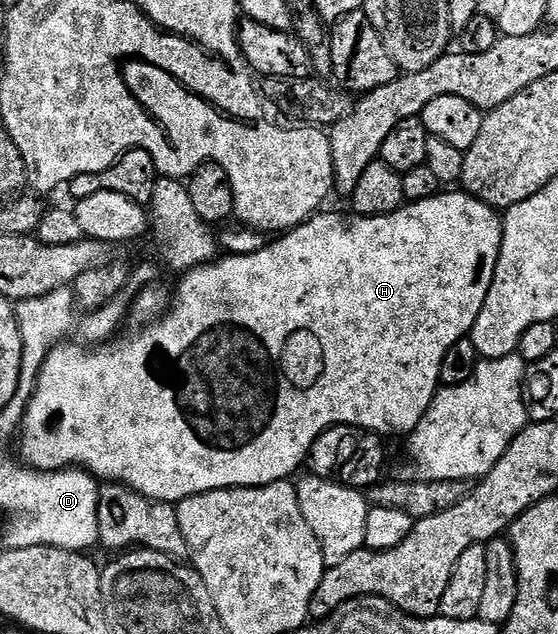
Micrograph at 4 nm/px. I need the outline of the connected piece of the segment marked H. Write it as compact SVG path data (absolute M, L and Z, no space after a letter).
M455 190L440 191L438 196L425 198L416 204L404 203L403 207L388 216L357 216L354 214L342 216L339 212L320 211L312 216L306 224L298 224L290 232L272 239L275 240L272 244L270 241L264 248L253 254L245 254L244 256L227 254L224 255L224 260L215 258L208 263L200 264L199 267L191 268L189 271L182 273L180 280L183 281L180 282L179 289L175 292L175 300L173 296L166 313L160 316L158 320L140 327L143 329L132 340L125 342L116 339L114 342L103 342L95 346L99 348L91 348L88 352L81 345L71 344L72 342L56 344L55 348L45 358L43 368L39 372L39 381L35 384L35 392L32 394L27 412L23 416L21 425L23 445L20 448L18 445L17 448L22 463L26 464L28 468L35 469L36 472L60 472L62 468L81 468L84 472L91 473L92 476L100 481L125 484L128 488L132 488L135 492L140 492L142 496L147 496L151 500L162 500L164 504L176 505L179 501L190 496L200 496L202 492L212 492L222 488L260 488L278 480L294 477L294 472L302 464L304 467L305 461L310 457L311 447L315 445L319 435L325 429L336 424L347 424L350 428L363 428L366 432L374 432L383 438L388 438L387 436L406 437L421 422L421 418L425 418L436 392L441 387L439 375L441 374L441 362L445 358L445 354L449 354L449 350L457 341L470 337L471 327L477 322L477 314L481 314L481 306L485 306L485 298L489 294L489 286L493 282L493 274L495 273L497 258L501 250L503 222L500 213L496 209L490 208L483 200L478 200L476 196L469 196L462 190L451 191Z

